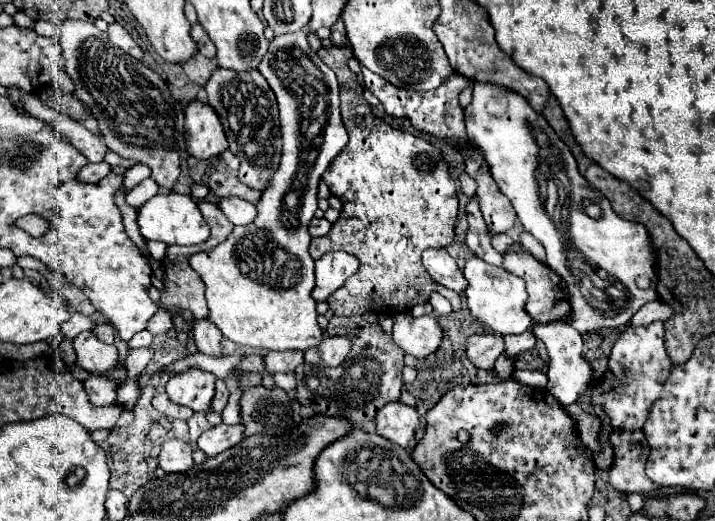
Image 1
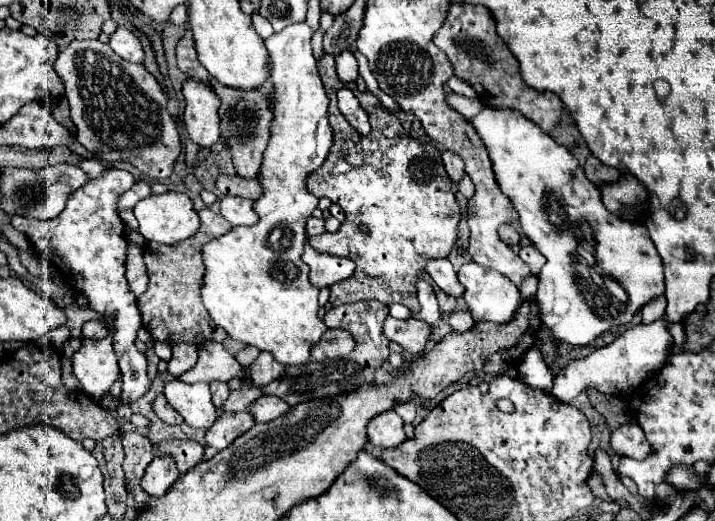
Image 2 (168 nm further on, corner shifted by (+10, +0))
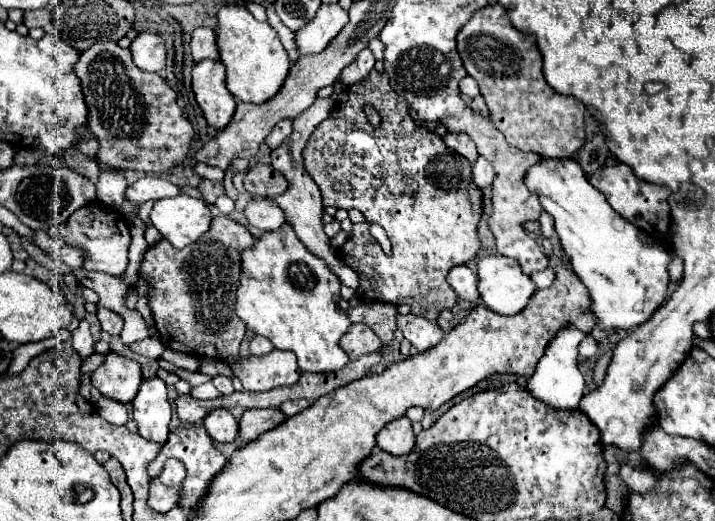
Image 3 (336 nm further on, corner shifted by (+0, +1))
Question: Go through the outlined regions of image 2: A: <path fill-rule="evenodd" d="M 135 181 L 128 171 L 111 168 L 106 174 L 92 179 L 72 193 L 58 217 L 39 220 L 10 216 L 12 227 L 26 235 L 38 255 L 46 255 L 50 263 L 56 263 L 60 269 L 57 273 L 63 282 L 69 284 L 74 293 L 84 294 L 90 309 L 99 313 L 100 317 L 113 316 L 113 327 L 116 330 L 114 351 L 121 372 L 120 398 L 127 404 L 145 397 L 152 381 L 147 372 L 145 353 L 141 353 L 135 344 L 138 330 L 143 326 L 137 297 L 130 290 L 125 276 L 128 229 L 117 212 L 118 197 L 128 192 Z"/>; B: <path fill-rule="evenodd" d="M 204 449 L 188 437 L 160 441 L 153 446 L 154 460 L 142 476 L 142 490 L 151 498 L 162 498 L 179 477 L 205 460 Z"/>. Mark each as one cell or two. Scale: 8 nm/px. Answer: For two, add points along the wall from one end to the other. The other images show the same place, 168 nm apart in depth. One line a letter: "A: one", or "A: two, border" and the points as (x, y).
A: one
B: two, border (154, 456), (167, 455), (174, 462), (180, 476)

